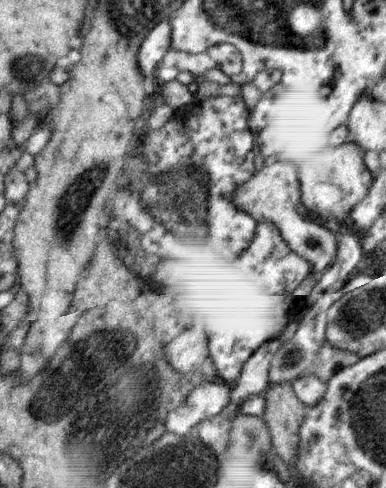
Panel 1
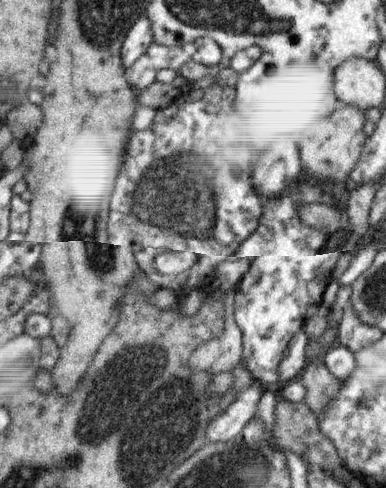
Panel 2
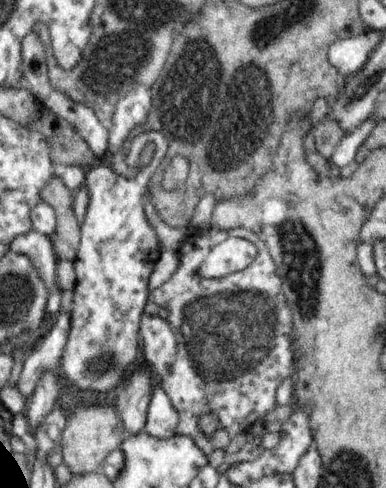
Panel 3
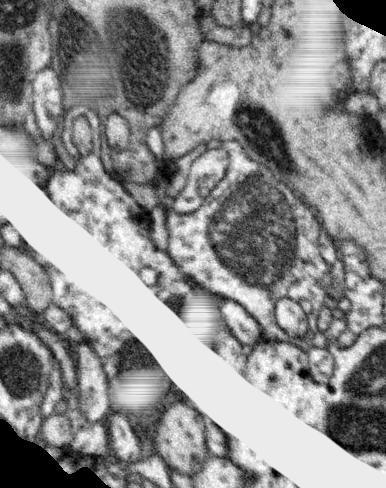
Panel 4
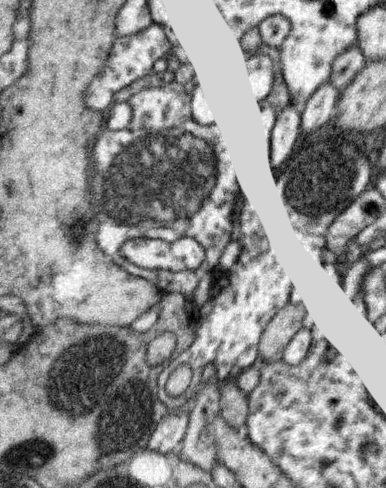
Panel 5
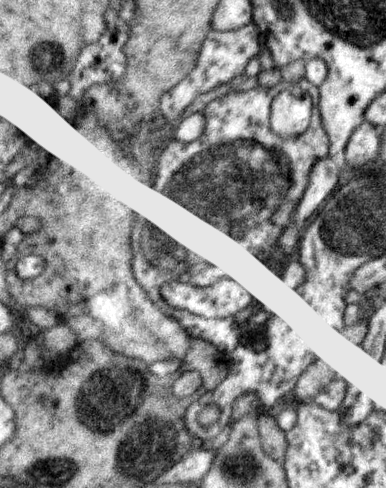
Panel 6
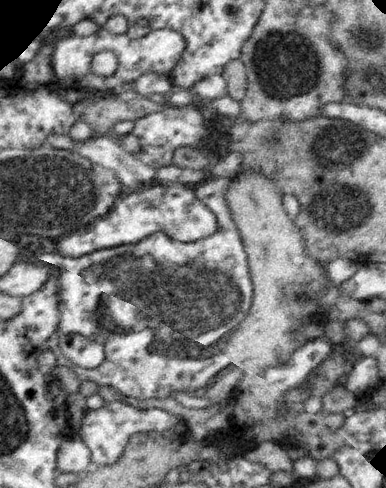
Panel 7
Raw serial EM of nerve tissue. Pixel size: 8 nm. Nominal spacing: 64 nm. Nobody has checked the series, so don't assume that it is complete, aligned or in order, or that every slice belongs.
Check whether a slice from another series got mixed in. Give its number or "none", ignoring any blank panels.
none

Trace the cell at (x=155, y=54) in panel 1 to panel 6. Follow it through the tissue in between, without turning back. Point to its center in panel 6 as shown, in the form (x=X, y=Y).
(x=235, y=12)

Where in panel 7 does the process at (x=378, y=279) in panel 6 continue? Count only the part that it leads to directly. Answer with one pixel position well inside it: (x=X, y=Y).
(x=133, y=173)

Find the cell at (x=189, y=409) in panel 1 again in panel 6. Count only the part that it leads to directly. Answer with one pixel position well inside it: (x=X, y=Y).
(x=194, y=466)

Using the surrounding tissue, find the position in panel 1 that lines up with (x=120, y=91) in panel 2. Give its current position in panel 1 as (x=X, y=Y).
(x=138, y=84)

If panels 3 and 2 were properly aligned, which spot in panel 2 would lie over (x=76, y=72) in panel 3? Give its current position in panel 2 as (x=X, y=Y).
(x=264, y=483)

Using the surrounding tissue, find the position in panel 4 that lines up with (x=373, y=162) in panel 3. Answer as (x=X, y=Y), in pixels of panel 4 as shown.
(x=276, y=3)

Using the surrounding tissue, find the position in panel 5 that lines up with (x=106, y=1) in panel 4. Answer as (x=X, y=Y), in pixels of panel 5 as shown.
(x=58, y=434)

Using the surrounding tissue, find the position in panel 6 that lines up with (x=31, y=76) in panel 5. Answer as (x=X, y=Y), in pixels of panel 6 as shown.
(x=118, y=76)

